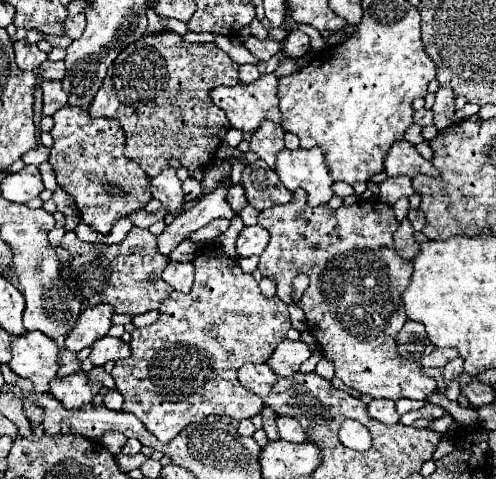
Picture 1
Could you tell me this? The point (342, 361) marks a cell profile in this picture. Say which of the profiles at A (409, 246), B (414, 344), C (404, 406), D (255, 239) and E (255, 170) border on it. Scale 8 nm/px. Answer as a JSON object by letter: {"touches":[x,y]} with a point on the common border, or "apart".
{"A":{"touches":[395,247]},"B":{"touches":[396,345]},"C":{"touches":[410,399]},"D":{"touches":[269,237]},"E":{"touches":[278,204]}}

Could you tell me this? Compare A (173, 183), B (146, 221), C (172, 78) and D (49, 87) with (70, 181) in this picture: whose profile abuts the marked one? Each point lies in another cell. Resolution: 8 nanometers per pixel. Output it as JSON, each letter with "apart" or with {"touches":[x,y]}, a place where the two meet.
{"A":{"touches":[150,188]},"B":{"touches":[135,211]},"C":{"touches":[125,141]},"D":{"touches":[58,110]}}

